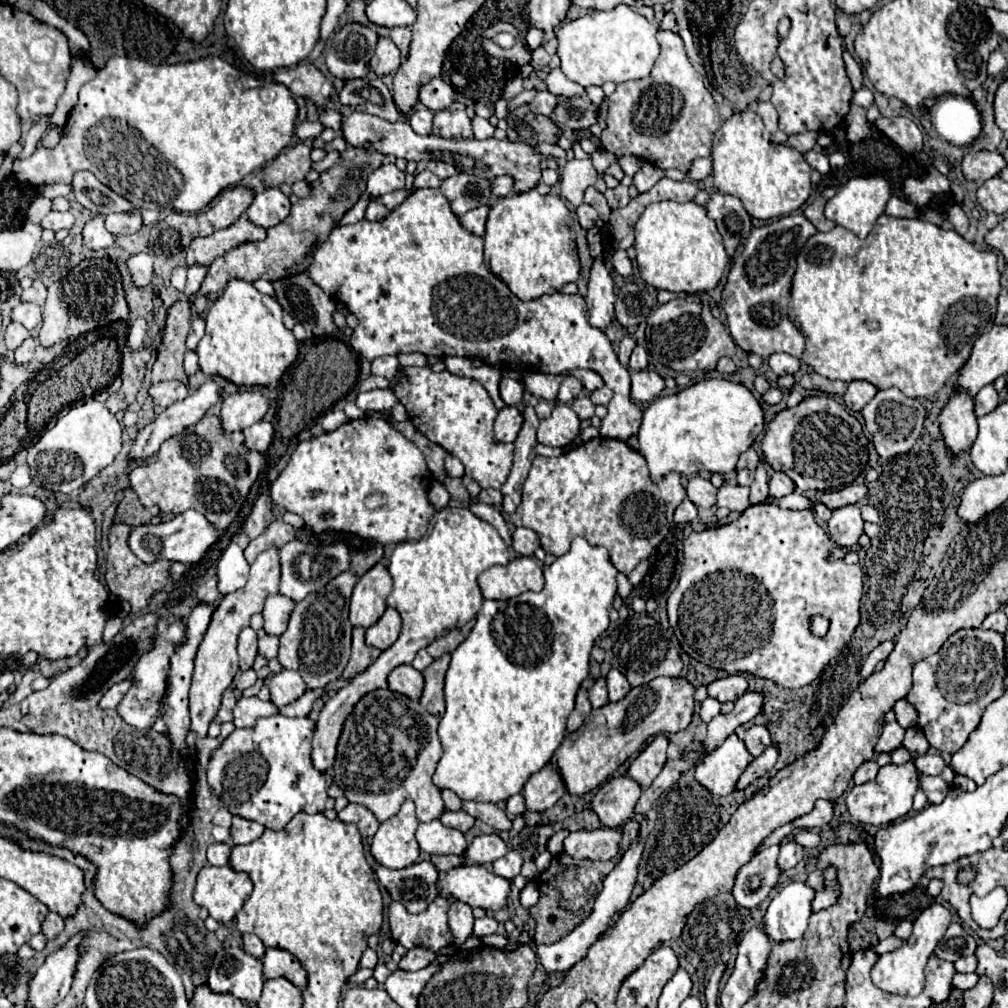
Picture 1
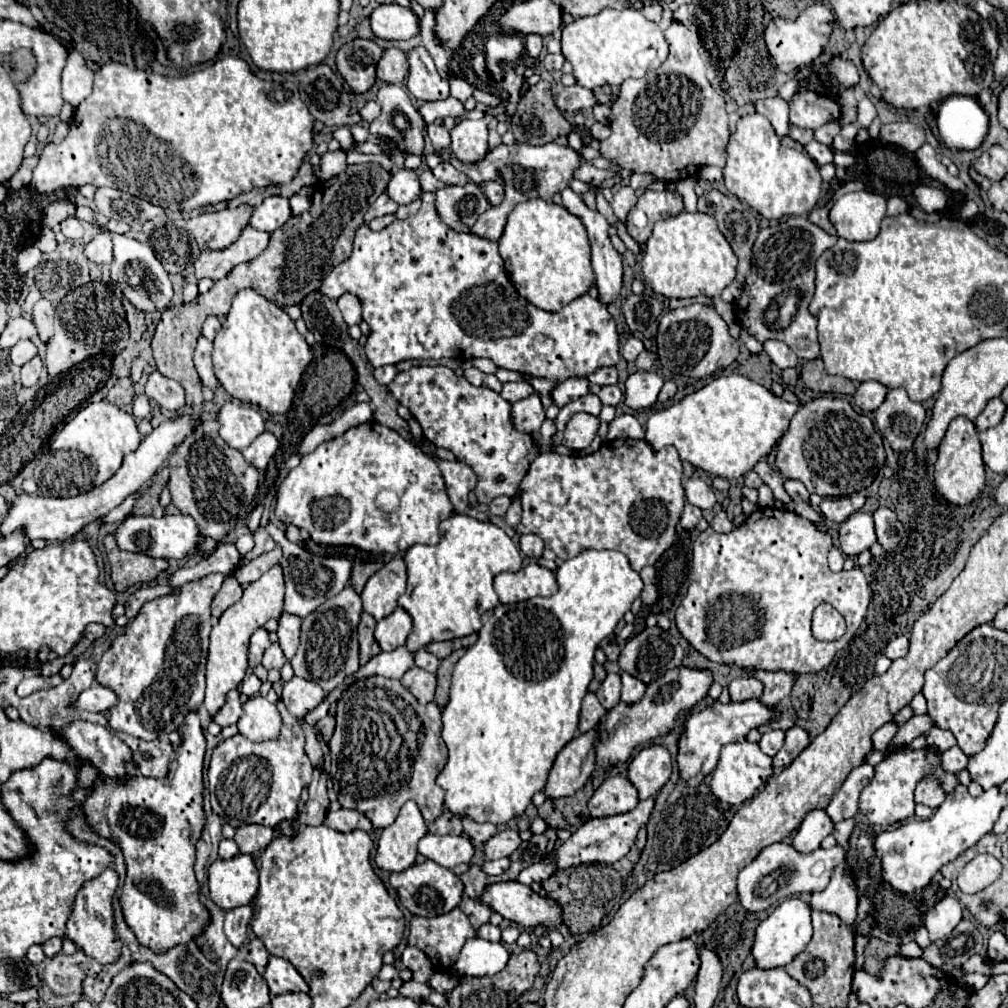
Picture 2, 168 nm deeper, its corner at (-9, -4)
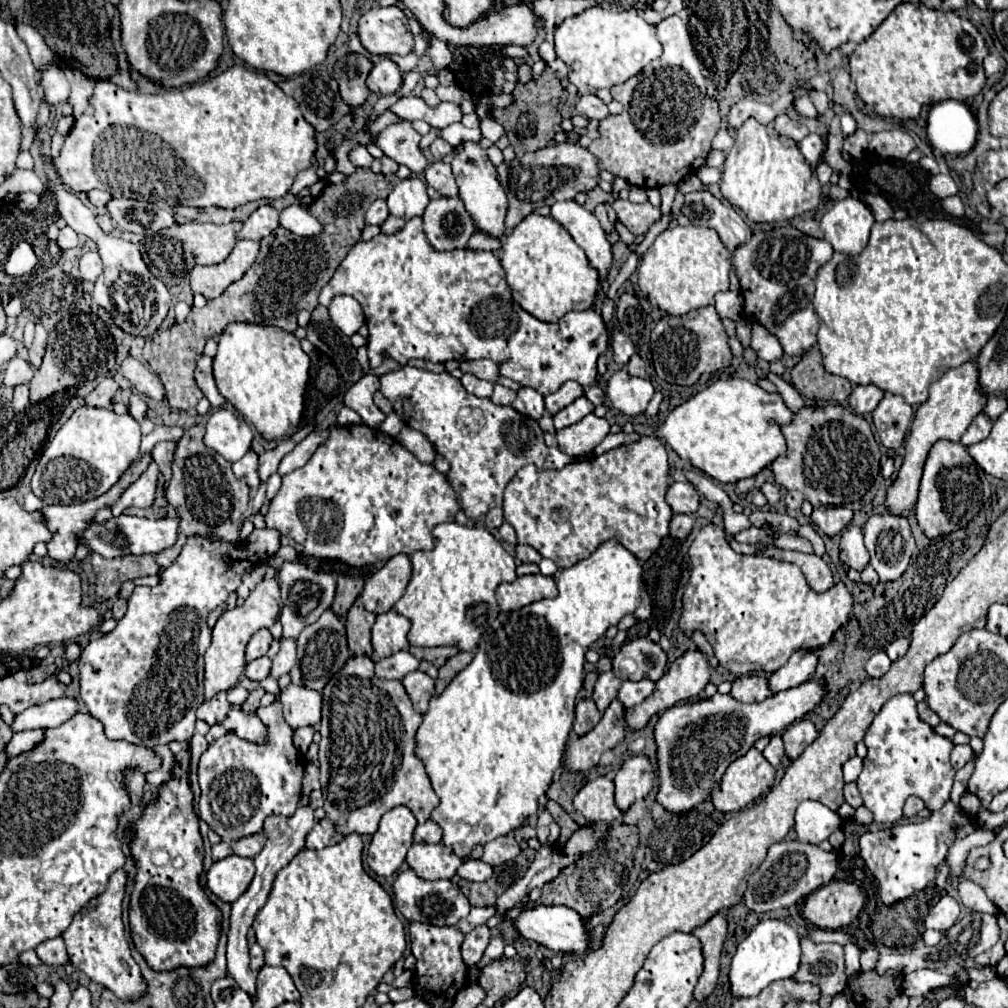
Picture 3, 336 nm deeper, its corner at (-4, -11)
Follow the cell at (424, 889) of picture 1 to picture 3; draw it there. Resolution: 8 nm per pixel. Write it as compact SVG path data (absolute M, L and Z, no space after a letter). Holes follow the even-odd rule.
M406 870L396 876L394 902L408 922L426 922L434 926L458 924L458 920L470 912L470 904L466 896L450 880L424 880L414 870Z

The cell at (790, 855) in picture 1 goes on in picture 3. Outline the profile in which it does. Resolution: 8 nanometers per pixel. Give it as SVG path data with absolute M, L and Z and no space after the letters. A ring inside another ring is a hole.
M806 800L796 810L796 834L804 844L828 840L832 830L840 828L840 816L816 800Z

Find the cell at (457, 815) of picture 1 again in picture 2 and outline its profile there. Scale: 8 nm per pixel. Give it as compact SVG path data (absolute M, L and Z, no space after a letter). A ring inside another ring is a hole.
M443 811L431 825L429 825L429 833L433 835L461 835L463 827L461 821L451 813L451 811Z

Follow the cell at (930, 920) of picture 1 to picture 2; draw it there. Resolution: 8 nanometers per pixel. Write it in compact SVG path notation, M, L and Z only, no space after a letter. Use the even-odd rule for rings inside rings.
M951 895L943 897L933 909L925 913L925 925L931 941L947 937L957 927L961 917L963 917L963 909L957 897L951 897Z

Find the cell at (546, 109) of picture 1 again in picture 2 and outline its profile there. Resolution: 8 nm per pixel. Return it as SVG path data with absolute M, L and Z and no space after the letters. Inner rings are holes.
M573 85L573 87L563 87L559 91L559 95L555 97L555 103L563 113L577 113L577 111L585 111L585 109L595 107L597 99L591 89L585 89L581 85Z

